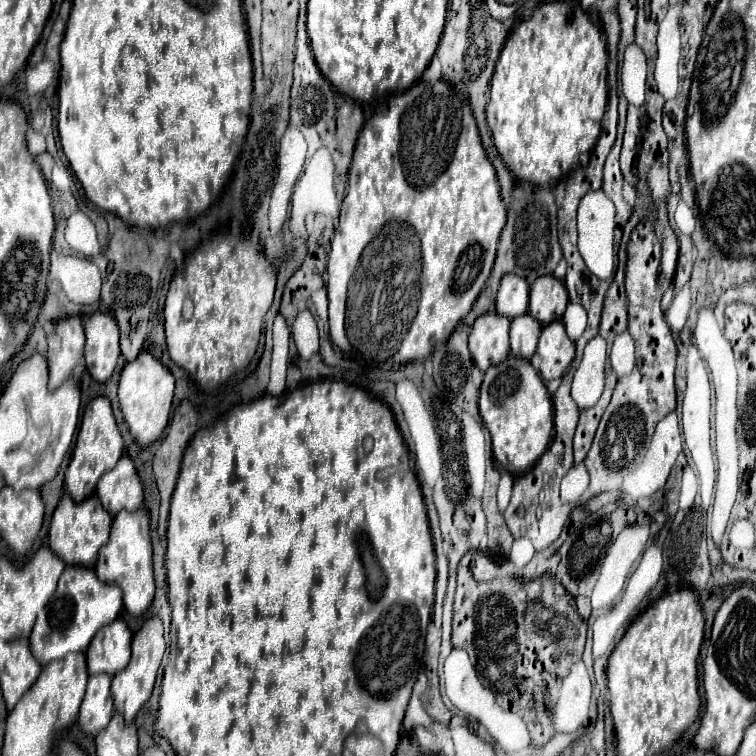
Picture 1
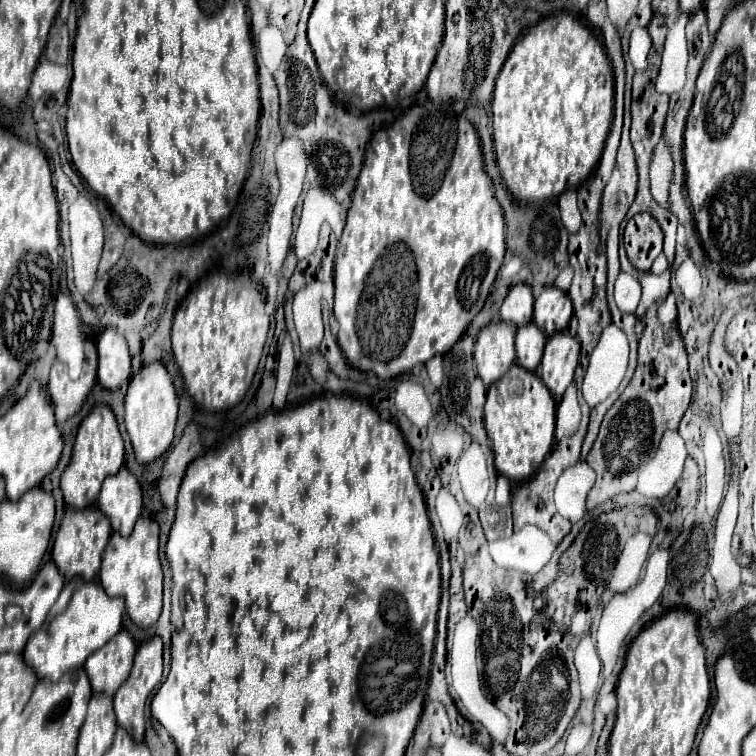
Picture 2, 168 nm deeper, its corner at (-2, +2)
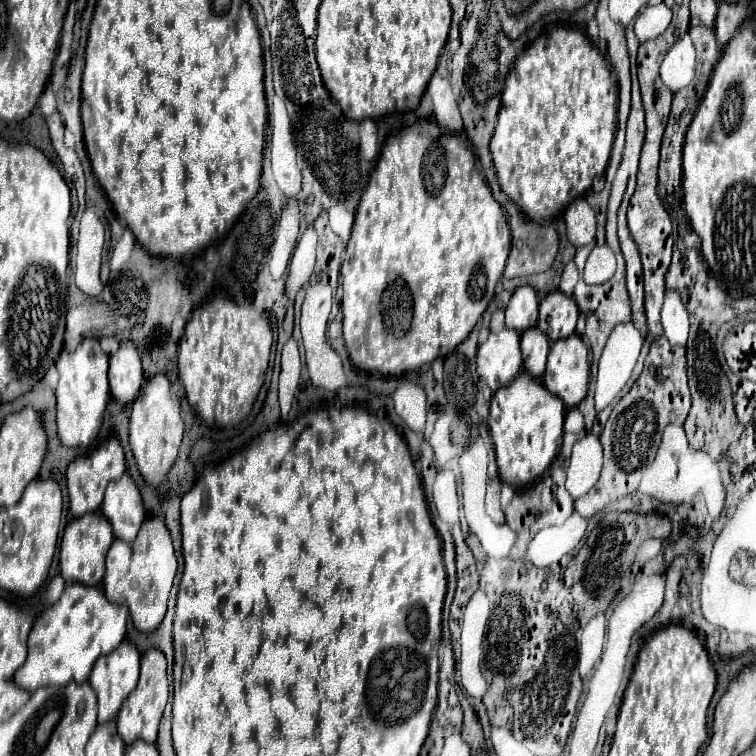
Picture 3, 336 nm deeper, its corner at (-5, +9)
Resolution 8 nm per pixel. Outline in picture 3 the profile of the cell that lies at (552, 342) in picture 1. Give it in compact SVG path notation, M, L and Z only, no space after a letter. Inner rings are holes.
M573 333L569 339L561 339L561 343L551 345L543 383L551 393L561 397L567 407L579 405L579 401L587 393L587 353L587 343L577 333Z

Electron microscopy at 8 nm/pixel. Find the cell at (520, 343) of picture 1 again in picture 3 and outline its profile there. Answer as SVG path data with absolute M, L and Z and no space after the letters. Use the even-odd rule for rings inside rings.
M531 327L529 331L521 333L521 351L523 351L523 367L529 375L541 377L547 363L549 353L549 339L537 331L537 327Z

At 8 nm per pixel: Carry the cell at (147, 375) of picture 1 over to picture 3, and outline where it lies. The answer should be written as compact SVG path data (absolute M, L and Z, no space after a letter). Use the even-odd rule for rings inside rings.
M155 373L153 377L145 379L145 387L141 387L137 401L131 403L131 417L129 417L129 433L131 433L131 451L135 455L137 467L147 483L159 485L171 465L177 459L177 451L183 437L183 419L181 419L181 403L167 375Z

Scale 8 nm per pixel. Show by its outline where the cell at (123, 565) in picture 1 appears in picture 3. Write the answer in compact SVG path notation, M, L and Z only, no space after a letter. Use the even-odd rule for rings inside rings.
M147 515L145 523L141 525L141 531L137 533L137 539L129 543L121 543L121 539L113 541L113 547L109 549L107 563L105 563L105 579L103 587L111 601L125 603L129 607L133 625L139 631L153 631L163 621L167 611L167 597L177 573L177 559L171 545L171 535L165 527L165 523L157 517Z

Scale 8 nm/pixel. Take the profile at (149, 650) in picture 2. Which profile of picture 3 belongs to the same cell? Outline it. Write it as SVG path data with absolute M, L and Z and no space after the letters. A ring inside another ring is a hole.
M149 649L141 657L141 677L137 687L129 693L129 699L125 699L123 709L117 713L117 727L119 735L123 737L125 743L133 743L137 739L143 739L147 743L155 743L157 739L157 729L159 721L163 717L163 709L169 697L169 683L165 675L165 655L161 649Z

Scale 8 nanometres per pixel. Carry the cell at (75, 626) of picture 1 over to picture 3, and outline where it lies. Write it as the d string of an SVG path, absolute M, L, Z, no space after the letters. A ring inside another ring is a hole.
M79 583L67 585L61 599L37 619L29 637L29 655L13 675L15 683L33 693L47 685L87 681L93 663L101 655L111 653L125 639L127 617L129 609L125 603L109 601L103 589Z

